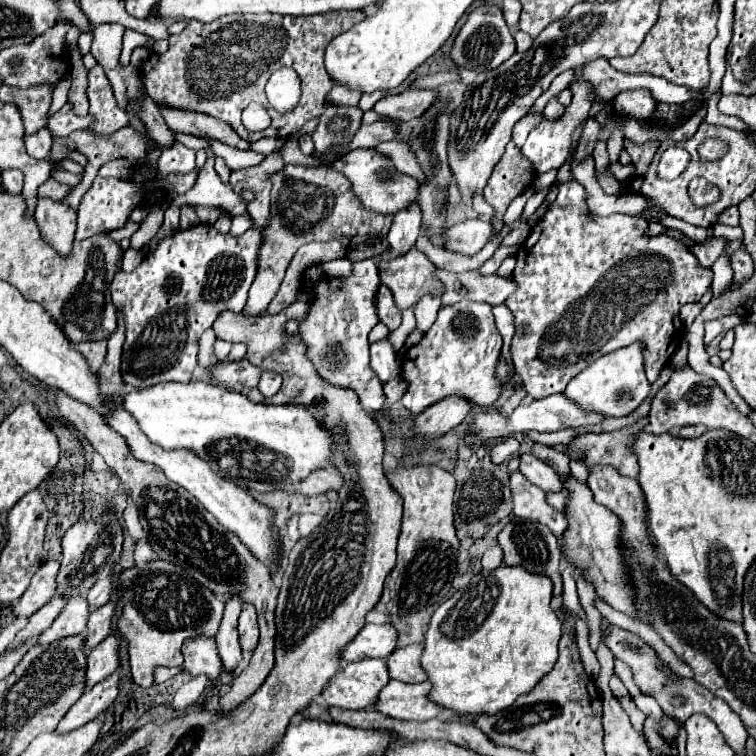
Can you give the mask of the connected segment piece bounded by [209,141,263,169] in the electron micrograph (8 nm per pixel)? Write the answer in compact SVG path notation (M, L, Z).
M209 141L209 143L215 151L215 155L223 157L231 169L243 169L243 167L259 165L263 161L263 157L257 157L255 151L239 151L239 149L233 149L221 141Z

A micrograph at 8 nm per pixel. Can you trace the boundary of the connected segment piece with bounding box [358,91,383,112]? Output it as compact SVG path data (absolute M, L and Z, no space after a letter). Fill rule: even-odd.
M375 91L375 93L371 94L363 94L358 103L358 107L363 111L368 111L374 107L376 102L383 97L383 93L381 91Z

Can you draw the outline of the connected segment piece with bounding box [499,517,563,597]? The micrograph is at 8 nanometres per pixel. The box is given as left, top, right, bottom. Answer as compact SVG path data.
M513 517L503 531L499 533L499 547L503 549L505 555L505 565L509 567L523 567L529 573L535 575L545 575L553 581L553 597L561 597L563 593L563 581L561 581L561 571L559 571L559 561L561 561L561 549L555 539L555 535L549 531L549 527L529 521L529 519L517 519Z

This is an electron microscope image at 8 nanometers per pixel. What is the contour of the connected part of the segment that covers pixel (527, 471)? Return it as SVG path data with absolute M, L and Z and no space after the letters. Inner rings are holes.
M519 455L519 471L543 491L561 491L563 483L551 465L533 455Z

